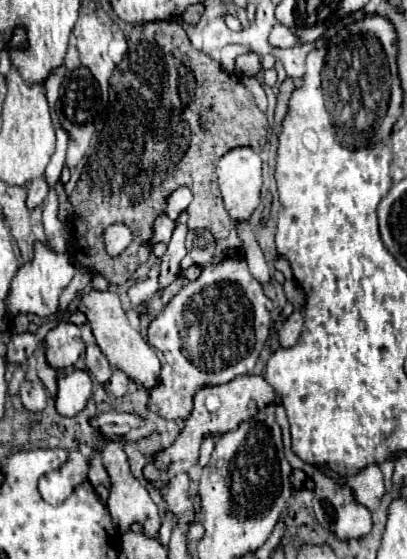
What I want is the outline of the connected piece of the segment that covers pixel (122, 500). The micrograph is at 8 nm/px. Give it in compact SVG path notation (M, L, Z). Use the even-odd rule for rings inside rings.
M110 441L110 443L104 445L104 449L102 449L100 455L102 455L102 463L104 463L104 467L108 471L108 477L110 477L110 499L108 499L106 507L108 507L110 515L112 515L114 525L118 527L120 533L126 533L132 523L140 523L143 526L143 532L146 535L152 535L154 537L158 533L158 529L160 529L158 507L150 499L146 487L140 485L140 481L132 475L128 457L126 457L122 445L116 443L116 441Z

